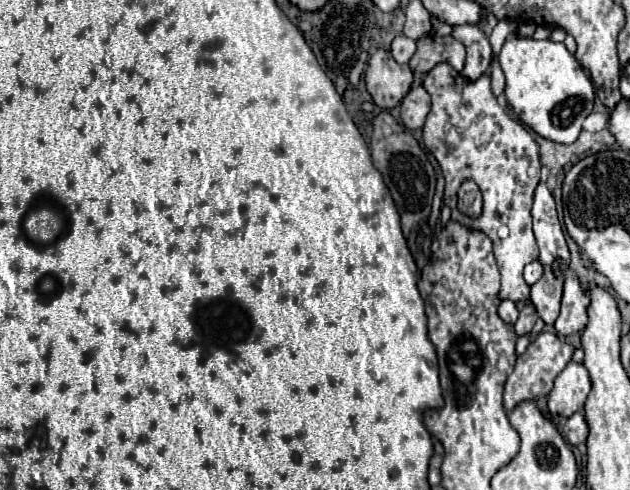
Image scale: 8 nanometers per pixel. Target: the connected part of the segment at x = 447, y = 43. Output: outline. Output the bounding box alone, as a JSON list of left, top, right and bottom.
[409,35,465,73]

